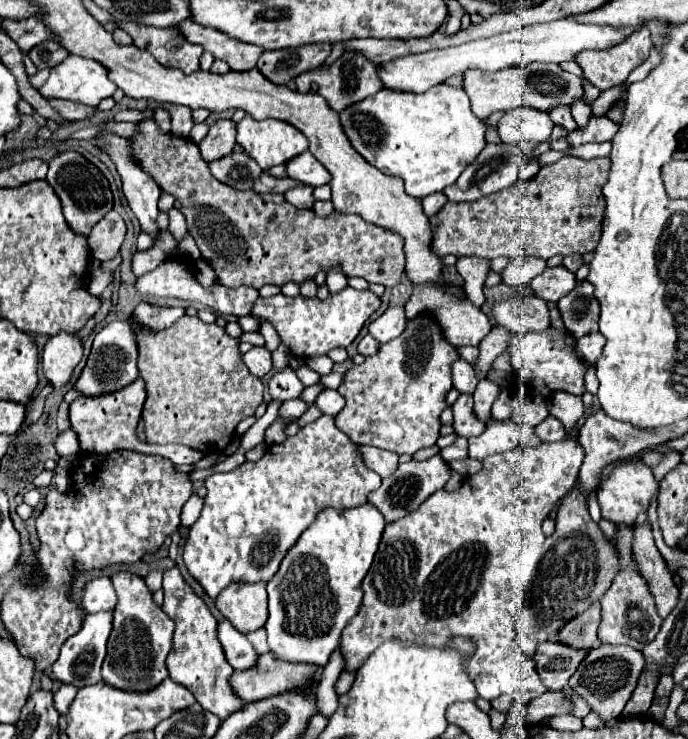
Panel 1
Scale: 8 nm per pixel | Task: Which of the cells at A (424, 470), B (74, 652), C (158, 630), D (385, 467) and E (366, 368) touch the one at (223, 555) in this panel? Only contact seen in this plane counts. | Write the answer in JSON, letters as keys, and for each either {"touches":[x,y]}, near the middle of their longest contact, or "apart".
{"A":{"touches":[374,490]},"B":"apart","C":"apart","D":{"touches":[367,466]},"E":{"touches":[344,432]}}

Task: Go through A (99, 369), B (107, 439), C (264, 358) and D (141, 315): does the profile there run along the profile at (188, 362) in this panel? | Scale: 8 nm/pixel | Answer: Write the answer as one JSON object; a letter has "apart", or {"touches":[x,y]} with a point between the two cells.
{"A":{"touches":[137,349]},"B":{"touches":[174,443]},"C":{"touches":[248,368]},"D":{"touches":[157,331]}}

